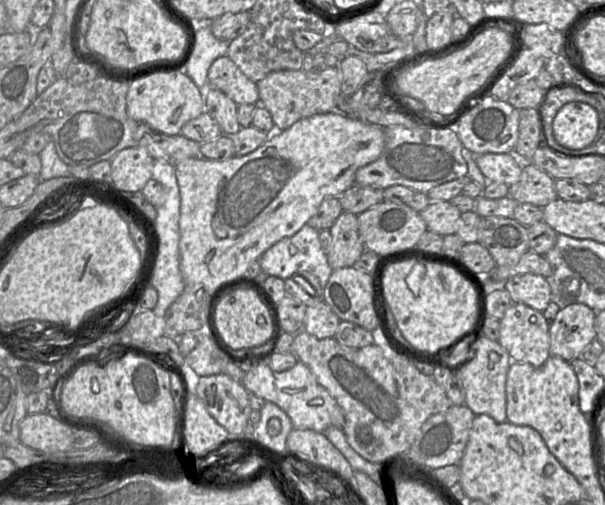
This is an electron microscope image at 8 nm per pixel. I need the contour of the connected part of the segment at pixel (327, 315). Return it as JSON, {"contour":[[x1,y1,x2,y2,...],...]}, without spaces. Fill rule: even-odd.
{"contour":[[321,301,306,307,303,330,319,339,334,337,340,321,330,306]]}

